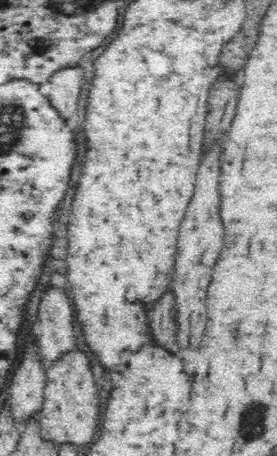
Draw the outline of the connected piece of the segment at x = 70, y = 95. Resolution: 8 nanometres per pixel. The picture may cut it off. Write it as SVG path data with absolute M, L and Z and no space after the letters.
M75 65L56 70L49 78L49 102L55 106L61 118L67 120L67 124L75 130L77 124L71 118L77 110L77 100L79 100L79 84L81 84L81 67Z

